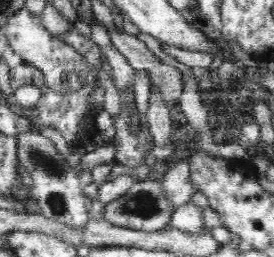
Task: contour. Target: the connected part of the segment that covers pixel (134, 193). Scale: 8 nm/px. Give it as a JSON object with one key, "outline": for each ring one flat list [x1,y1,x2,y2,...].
{"outline":[[161,180,137,181,121,198,104,205,102,218,111,224,147,232,165,229,174,208,163,195]]}

